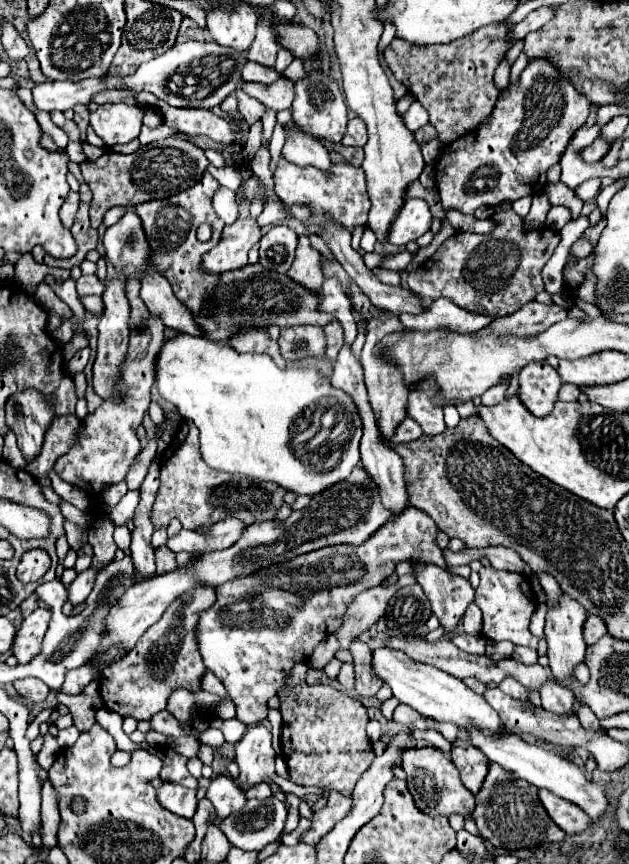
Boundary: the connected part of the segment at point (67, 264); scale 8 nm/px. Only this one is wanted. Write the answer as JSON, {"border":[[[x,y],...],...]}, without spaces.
{"border":[[[69,162],[69,172],[73,172],[73,176],[79,180],[81,188],[79,188],[79,194],[81,194],[81,206],[79,206],[79,212],[75,216],[75,222],[71,226],[71,234],[77,242],[77,252],[75,256],[71,258],[53,258],[53,256],[47,256],[47,252],[41,248],[41,246],[35,246],[31,250],[33,258],[37,262],[45,262],[49,266],[57,266],[57,268],[73,268],[73,266],[79,266],[83,260],[85,260],[85,254],[89,250],[95,250],[97,246],[97,230],[93,230],[89,226],[89,204],[91,204],[91,190],[89,186],[85,184],[83,176],[81,176],[81,170],[79,170],[79,164],[73,164]]]}

